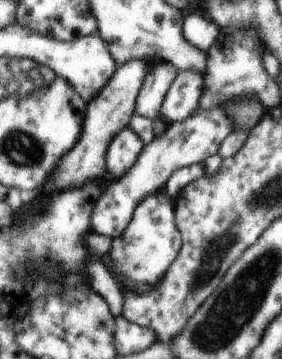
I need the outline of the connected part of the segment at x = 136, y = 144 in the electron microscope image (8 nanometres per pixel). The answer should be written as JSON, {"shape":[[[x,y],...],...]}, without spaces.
{"shape":[[[124,128],[107,151],[107,171],[112,173],[116,179],[122,179],[130,167],[136,163],[144,143],[140,137],[130,128]]]}

